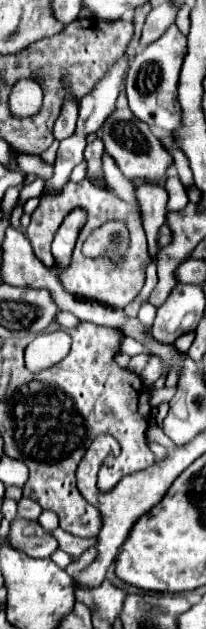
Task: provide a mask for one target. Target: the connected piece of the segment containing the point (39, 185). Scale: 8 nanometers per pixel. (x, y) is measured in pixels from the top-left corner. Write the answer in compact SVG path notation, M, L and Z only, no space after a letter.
M36 179L36 181L28 183L28 185L24 185L24 187L20 189L16 205L24 205L24 203L26 203L26 199L30 199L30 197L40 197L42 189L44 189L44 179Z

